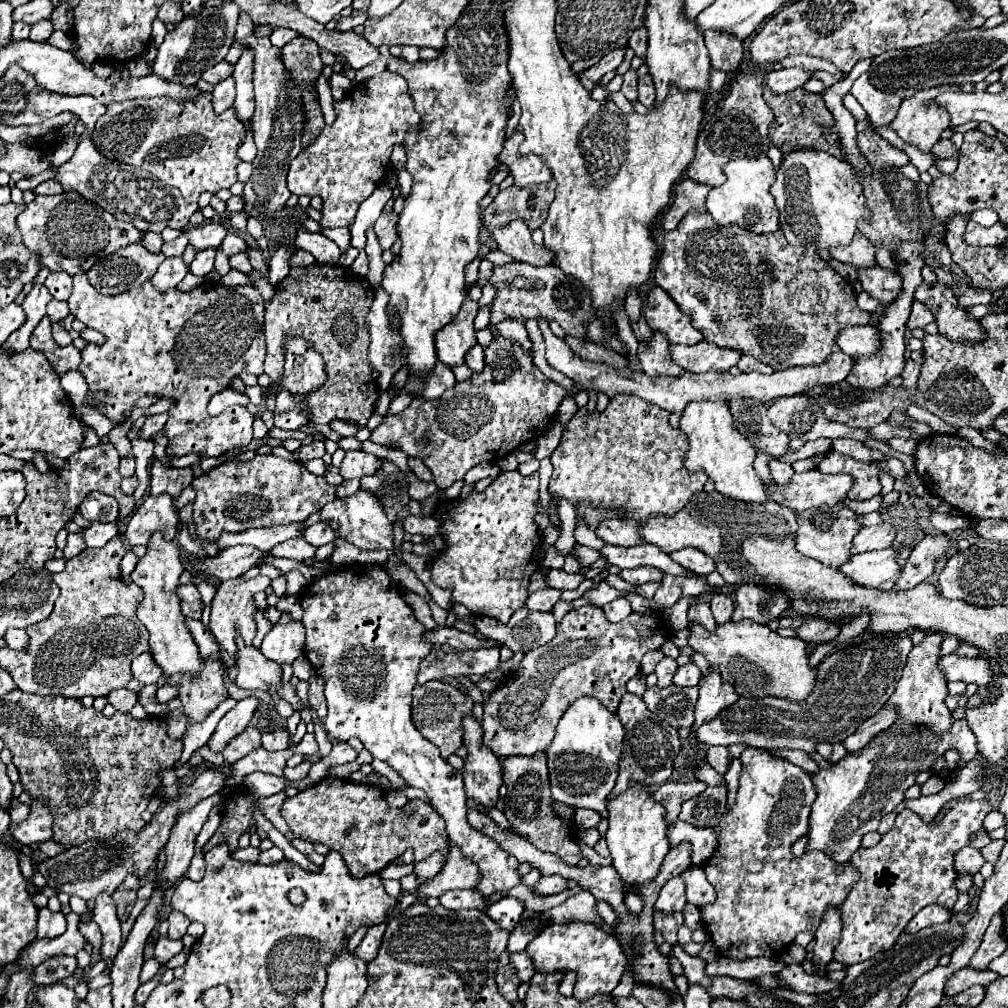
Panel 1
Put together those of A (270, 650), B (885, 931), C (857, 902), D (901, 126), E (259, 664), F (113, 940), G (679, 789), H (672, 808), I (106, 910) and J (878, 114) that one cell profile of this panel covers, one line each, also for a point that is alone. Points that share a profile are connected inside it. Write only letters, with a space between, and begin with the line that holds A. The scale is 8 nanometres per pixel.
A
B C
D
E
F I
G H
J

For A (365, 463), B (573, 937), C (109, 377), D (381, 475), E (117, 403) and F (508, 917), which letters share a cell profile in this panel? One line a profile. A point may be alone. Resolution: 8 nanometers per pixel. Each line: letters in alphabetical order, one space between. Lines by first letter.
A
B
C E
D
F

